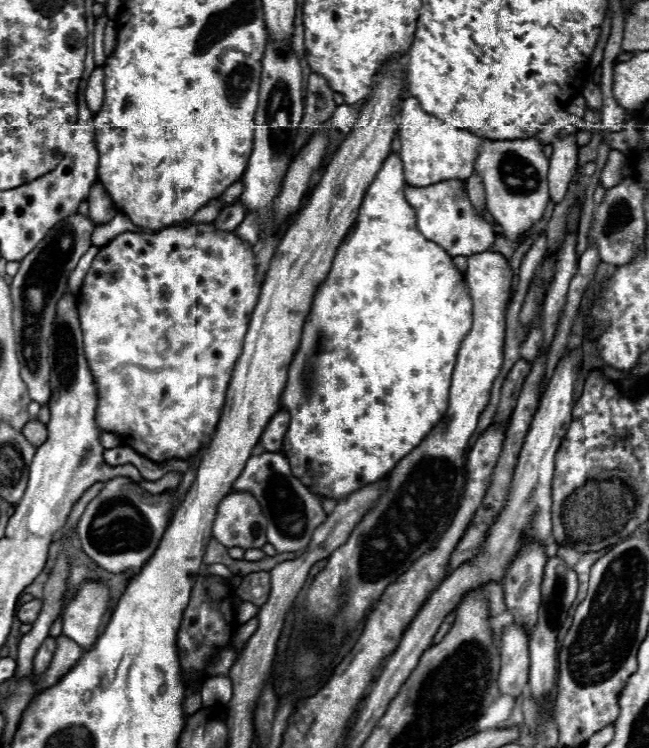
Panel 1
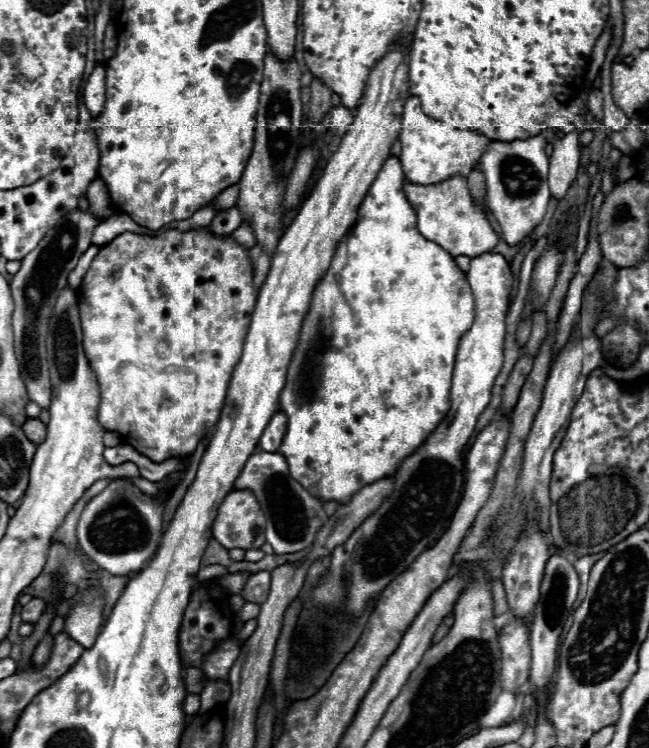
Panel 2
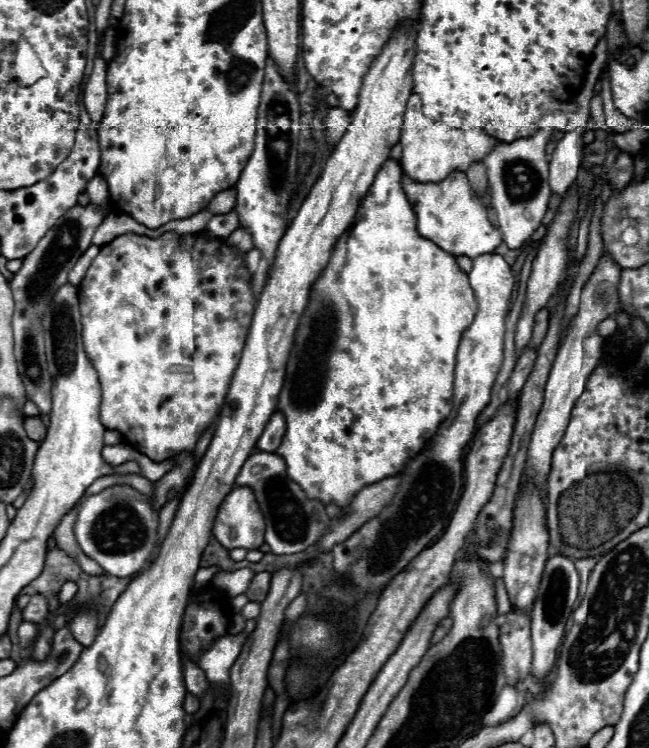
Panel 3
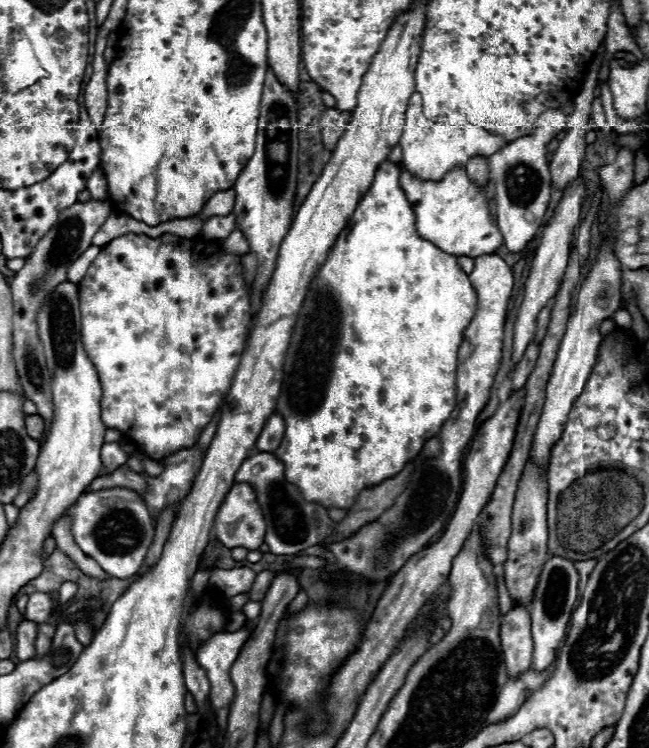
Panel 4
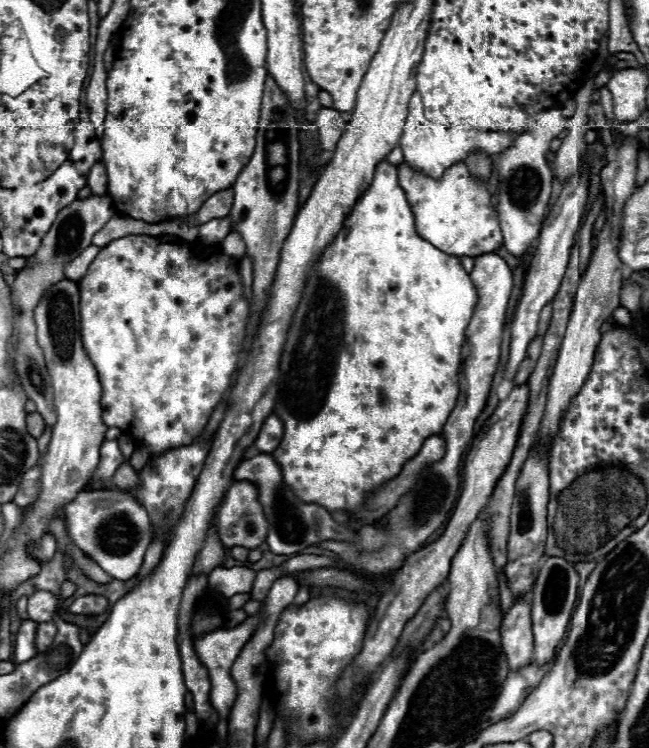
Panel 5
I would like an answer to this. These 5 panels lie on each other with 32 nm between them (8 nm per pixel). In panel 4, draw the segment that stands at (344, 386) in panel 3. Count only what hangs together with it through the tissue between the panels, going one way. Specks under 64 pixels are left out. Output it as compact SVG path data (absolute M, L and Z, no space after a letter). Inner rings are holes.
M390 160L382 162L380 168L376 170L370 190L358 202L356 212L354 212L352 220L348 222L346 230L336 238L334 246L330 248L326 264L318 270L318 274L310 282L306 302L298 314L296 328L292 332L290 348L288 348L286 362L284 362L284 382L282 382L278 402L276 402L276 412L282 414L286 432L284 432L282 444L278 446L274 456L278 456L284 462L286 480L296 484L306 500L320 502L326 508L328 506L350 508L356 502L356 496L364 488L370 488L370 486L398 474L406 466L406 462L410 462L412 458L416 458L420 454L420 450L424 448L424 442L438 434L442 422L446 422L446 418L450 416L454 402L456 402L454 398L456 398L458 348L460 348L466 326L474 318L474 310L476 310L476 292L470 284L468 274L460 268L456 256L442 252L438 246L424 240L416 232L416 218L414 218L412 206L406 200L404 190L400 188L400 168L398 168L398 164L394 164Z

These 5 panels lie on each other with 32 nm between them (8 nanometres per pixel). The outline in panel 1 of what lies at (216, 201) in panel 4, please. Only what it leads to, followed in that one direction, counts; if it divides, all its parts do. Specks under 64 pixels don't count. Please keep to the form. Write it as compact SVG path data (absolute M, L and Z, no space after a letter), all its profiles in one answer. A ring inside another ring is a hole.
M240 178L238 182L234 182L234 184L232 184L224 194L222 194L222 200L226 202L226 206L230 206L230 204L240 196L240 194L242 194L242 178Z

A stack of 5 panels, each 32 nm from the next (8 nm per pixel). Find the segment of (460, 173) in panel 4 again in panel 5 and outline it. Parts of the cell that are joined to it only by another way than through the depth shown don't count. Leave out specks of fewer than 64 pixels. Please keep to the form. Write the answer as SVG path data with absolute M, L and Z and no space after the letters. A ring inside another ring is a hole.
M458 162L450 166L440 180L426 178L406 164L398 166L400 186L406 192L406 198L416 216L418 234L440 248L446 254L454 256L480 256L486 252L494 252L502 244L502 230L498 224L498 214L490 206L488 184L472 178L468 174L466 164Z

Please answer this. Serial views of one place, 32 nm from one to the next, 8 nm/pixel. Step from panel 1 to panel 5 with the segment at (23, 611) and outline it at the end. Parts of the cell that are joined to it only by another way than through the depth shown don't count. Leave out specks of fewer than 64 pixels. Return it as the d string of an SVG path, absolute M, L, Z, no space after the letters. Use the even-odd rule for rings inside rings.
M34 592L28 598L28 620L34 622L50 622L56 610L58 598L52 592Z

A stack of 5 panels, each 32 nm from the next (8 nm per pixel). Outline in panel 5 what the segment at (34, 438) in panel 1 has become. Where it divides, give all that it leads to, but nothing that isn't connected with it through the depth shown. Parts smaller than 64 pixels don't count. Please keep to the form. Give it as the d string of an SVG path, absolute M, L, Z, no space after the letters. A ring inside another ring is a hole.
M32 412L26 416L26 430L30 430L30 436L40 438L42 432L46 430L46 422L42 420L42 416L38 412Z

